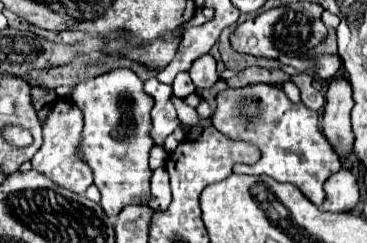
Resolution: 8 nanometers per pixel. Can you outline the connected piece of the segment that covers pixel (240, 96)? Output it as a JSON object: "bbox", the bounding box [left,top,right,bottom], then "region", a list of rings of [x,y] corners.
{"bbox":[214,85,342,205],"region":[[[250,85],[244,89],[226,89],[222,93],[218,93],[216,97],[216,111],[214,111],[214,127],[232,137],[232,139],[246,139],[250,143],[256,143],[262,151],[262,159],[256,165],[234,165],[234,173],[238,175],[270,175],[272,179],[276,179],[278,183],[292,183],[296,185],[314,205],[322,205],[324,201],[324,181],[342,169],[342,161],[340,157],[332,151],[332,147],[326,143],[326,137],[322,135],[320,127],[318,127],[318,113],[310,111],[308,107],[304,107],[304,103],[292,103],[284,91],[280,91],[278,87],[272,85]]]}

